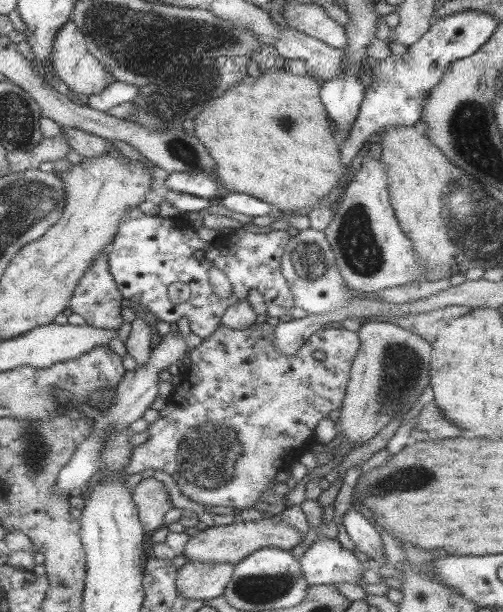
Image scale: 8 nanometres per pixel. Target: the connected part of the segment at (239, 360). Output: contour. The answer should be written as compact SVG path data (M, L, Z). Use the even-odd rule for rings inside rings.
M266 322L262 324L253 323L252 326L248 326L244 330L232 330L224 324L218 324L216 330L206 340L203 340L198 347L190 348L188 350L188 360L191 360L191 362L183 370L180 384L173 386L171 395L167 398L166 406L159 411L160 417L154 424L148 426L147 431L150 433L150 438L131 451L128 463L121 470L121 474L129 477L147 469L159 470L169 474L176 481L182 494L196 504L202 504L202 506L230 506L230 508L238 508L238 510L254 508L254 504L258 504L262 500L262 494L268 490L272 482L275 482L276 474L288 467L293 461L300 459L304 452L312 450L312 446L317 442L315 429L320 420L328 417L330 412L341 409L350 378L351 366L360 348L360 339L357 332L348 331L341 325L335 325L311 334L302 348L299 348L298 352L294 352L294 356L286 356L286 354L276 352L276 348L274 348L274 329L274 326ZM315 350L322 350L325 353L323 360L314 358L312 354Z

